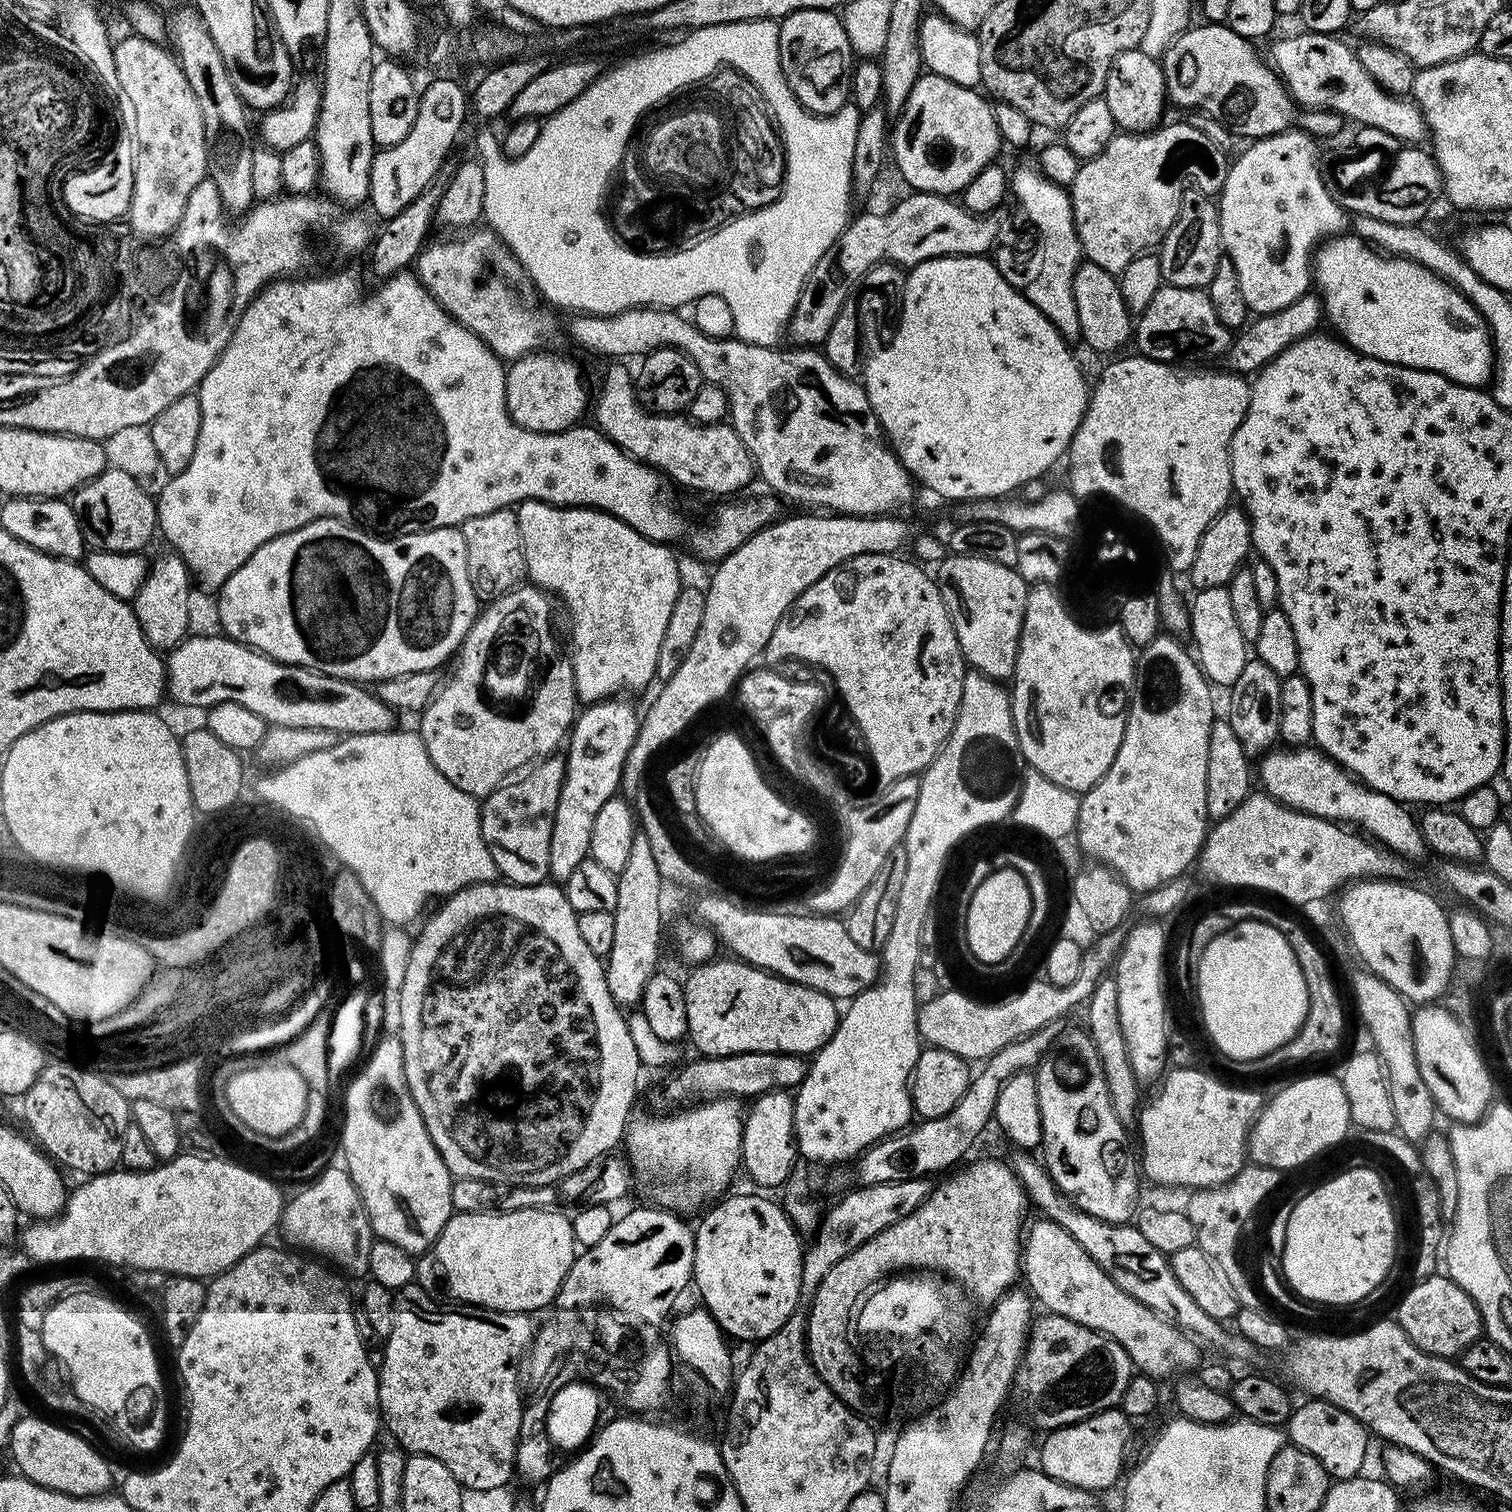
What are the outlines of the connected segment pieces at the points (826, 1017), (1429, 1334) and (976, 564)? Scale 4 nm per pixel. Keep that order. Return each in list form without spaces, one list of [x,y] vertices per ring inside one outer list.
[[[713,958],[707,964],[698,964],[683,981],[686,1018],[688,1019],[687,1035],[697,1053],[705,1057],[722,1057],[738,1055],[743,1052],[785,1052],[796,1056],[807,1057],[819,1052],[820,1047],[832,1037],[840,1024],[841,1013],[836,1012],[837,1001],[818,989],[794,984],[780,976],[765,972],[741,959]]]
[[[1433,1274],[1424,1280],[1416,1280],[1413,1285],[1413,1288],[1401,1298],[1400,1305],[1394,1313],[1394,1319],[1400,1325],[1400,1329],[1424,1352],[1432,1356],[1456,1358],[1464,1349],[1481,1339],[1480,1311],[1476,1309],[1476,1304],[1470,1298],[1470,1294],[1466,1294],[1466,1290],[1459,1288],[1447,1274]]]
[[[951,554],[935,569],[934,576],[951,614],[965,663],[993,680],[1011,679],[1028,605],[1029,583],[1015,568],[1002,566],[1002,562]]]

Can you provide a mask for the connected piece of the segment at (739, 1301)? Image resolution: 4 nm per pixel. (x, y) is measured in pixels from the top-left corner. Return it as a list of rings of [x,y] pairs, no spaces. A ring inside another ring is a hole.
[[[729,1195],[713,1203],[703,1213],[705,1216],[701,1218],[700,1225],[697,1223],[694,1228],[696,1233],[692,1267],[694,1288],[700,1291],[700,1296],[704,1299],[703,1307],[716,1319],[720,1331],[733,1341],[736,1339],[759,1342],[770,1338],[795,1310],[802,1282],[805,1249],[802,1243],[800,1244],[801,1233],[796,1231],[796,1225],[788,1219],[787,1211],[783,1207],[779,1208],[774,1201],[767,1200],[764,1197],[767,1195],[756,1195],[760,1196]]]

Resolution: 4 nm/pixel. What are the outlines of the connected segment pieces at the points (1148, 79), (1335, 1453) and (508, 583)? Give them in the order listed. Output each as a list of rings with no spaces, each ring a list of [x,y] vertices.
[[[1139,47],[1118,54],[1114,62],[1110,62],[1102,99],[1106,106],[1110,106],[1110,114],[1114,114],[1117,129],[1125,132],[1147,132],[1157,127],[1162,120],[1160,115],[1164,112],[1164,104],[1169,103],[1163,63]]]
[[[1315,1398],[1305,1399],[1305,1404],[1297,1403],[1292,1410],[1292,1417],[1286,1425],[1286,1436],[1291,1447],[1306,1450],[1326,1470],[1333,1480],[1349,1480],[1351,1476],[1361,1475],[1364,1459],[1368,1456],[1368,1440],[1370,1433],[1358,1418],[1346,1414],[1338,1406],[1325,1400]]]
[[[512,508],[478,514],[478,518],[470,518],[459,525],[459,530],[466,542],[466,570],[477,601],[497,600],[525,583],[528,567],[522,546],[522,530],[518,530],[518,518]]]

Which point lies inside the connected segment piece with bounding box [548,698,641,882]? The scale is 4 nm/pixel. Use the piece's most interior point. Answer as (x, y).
(601, 738)

